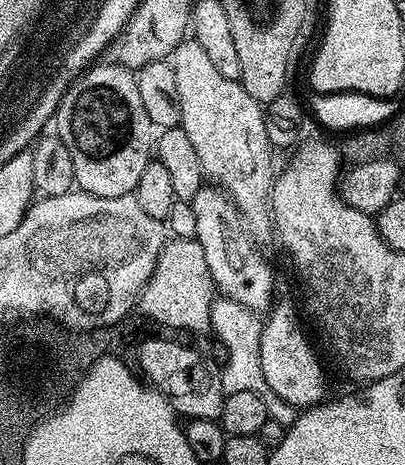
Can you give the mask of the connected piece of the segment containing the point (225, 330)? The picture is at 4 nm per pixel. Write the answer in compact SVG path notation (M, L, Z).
M224 297L214 300L210 326L212 334L215 333L225 349L226 361L225 367L223 363L223 368L220 370L221 388L226 395L245 392L257 393L259 397L263 398L263 403L269 411L277 407L287 409L290 405L285 400L281 400L267 385L263 371L261 371L260 337L262 324L260 316L245 306Z

